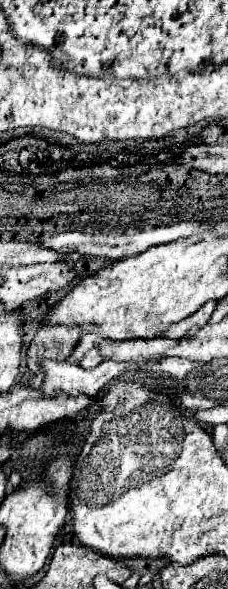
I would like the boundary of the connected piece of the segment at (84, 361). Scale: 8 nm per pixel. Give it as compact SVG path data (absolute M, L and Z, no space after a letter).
M94 349L94 351L88 351L88 353L78 361L78 365L84 367L84 369L94 369L94 367L100 365L102 361L106 361L106 359L100 355L98 349Z

